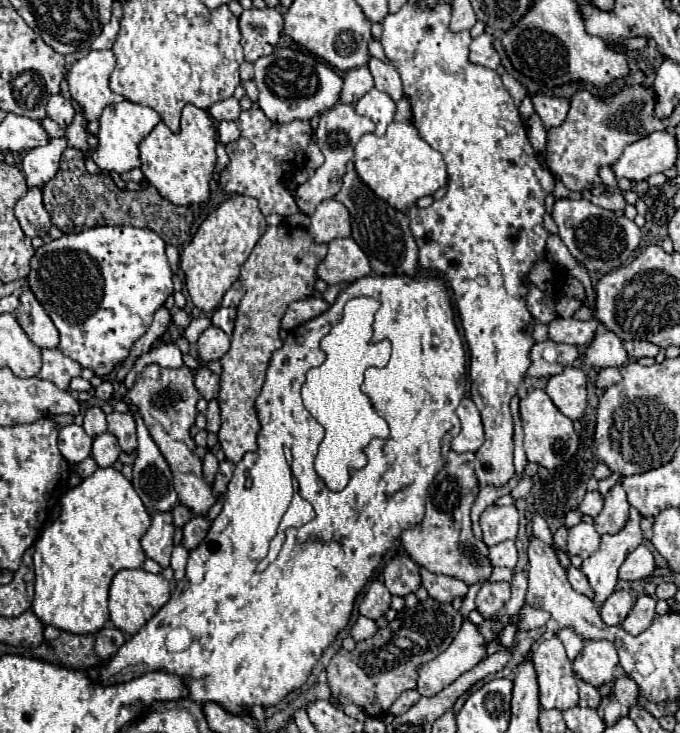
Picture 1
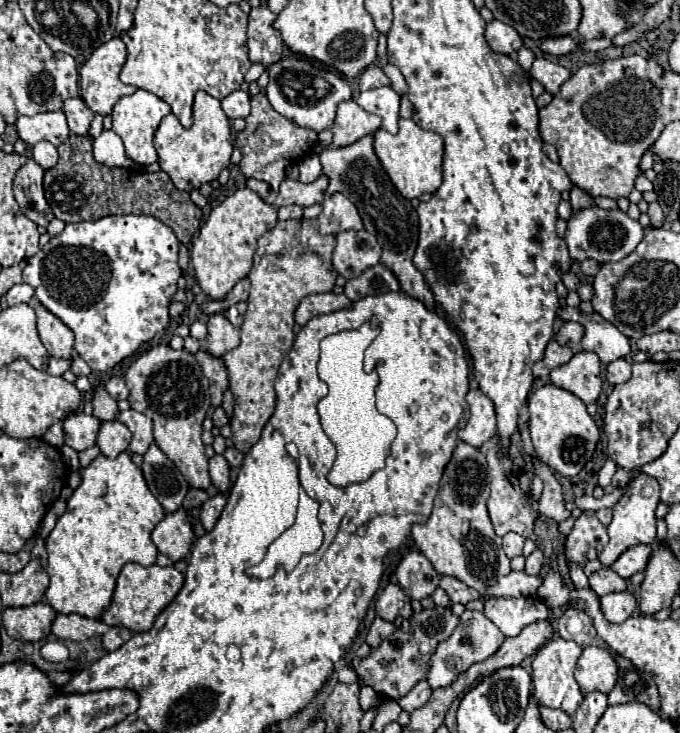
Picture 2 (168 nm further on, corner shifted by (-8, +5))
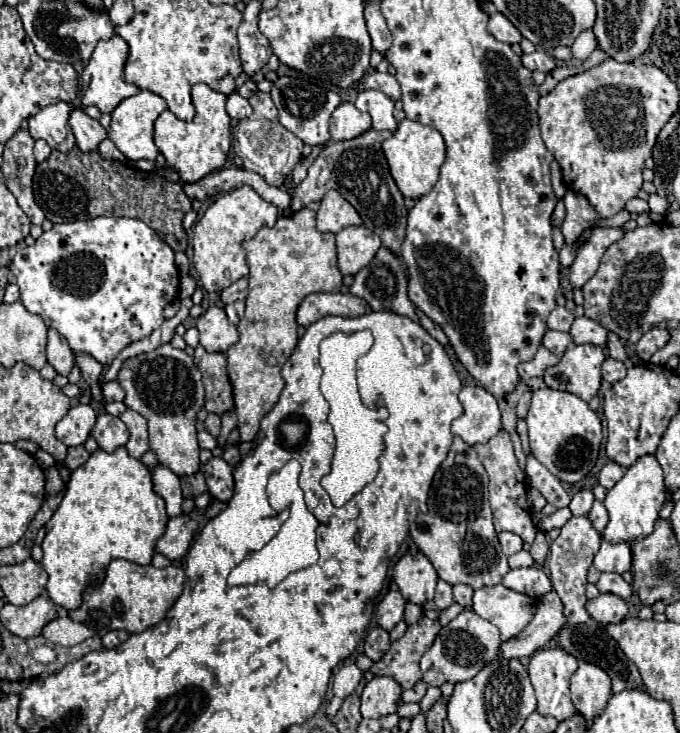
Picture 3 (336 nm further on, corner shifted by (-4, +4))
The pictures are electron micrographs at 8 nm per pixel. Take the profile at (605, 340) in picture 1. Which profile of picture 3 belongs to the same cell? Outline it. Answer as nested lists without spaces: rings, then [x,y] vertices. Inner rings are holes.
[[[576,318],[570,328],[570,336],[572,336],[574,344],[606,346],[606,334],[608,334],[608,330],[590,318]]]

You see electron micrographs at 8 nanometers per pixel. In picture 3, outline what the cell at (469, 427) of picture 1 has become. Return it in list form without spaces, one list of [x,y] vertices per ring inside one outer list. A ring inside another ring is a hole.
[[[466,384],[460,392],[460,402],[464,406],[464,414],[452,422],[452,434],[460,436],[466,444],[478,444],[488,442],[492,436],[496,436],[502,428],[502,414],[498,408],[498,400],[484,390],[480,384]]]

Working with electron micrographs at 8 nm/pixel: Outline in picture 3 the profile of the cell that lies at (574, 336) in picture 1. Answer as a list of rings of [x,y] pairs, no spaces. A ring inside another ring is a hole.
[[[546,330],[544,338],[542,338],[542,346],[552,350],[552,354],[556,354],[556,356],[562,356],[570,344],[572,344],[572,338],[570,338],[568,332]]]

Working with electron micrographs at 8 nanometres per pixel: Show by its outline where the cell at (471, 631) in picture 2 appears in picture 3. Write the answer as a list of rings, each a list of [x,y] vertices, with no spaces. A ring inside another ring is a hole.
[[[464,610],[462,614],[458,614],[454,620],[450,620],[450,624],[446,624],[440,630],[440,634],[436,636],[430,650],[422,656],[420,668],[424,674],[424,682],[428,686],[442,686],[444,682],[456,684],[456,682],[470,680],[498,656],[500,644],[502,644],[500,632],[494,624],[480,618],[472,610]]]

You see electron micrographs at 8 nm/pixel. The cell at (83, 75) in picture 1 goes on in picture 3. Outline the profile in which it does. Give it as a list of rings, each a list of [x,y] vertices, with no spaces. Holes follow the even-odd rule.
[[[114,34],[110,40],[102,40],[96,46],[96,50],[94,50],[94,54],[92,54],[88,66],[84,68],[82,78],[80,78],[80,94],[82,94],[80,102],[82,102],[82,106],[94,104],[100,108],[100,112],[112,112],[122,100],[140,92],[138,86],[126,84],[122,78],[126,58],[128,58],[128,44],[118,34]]]

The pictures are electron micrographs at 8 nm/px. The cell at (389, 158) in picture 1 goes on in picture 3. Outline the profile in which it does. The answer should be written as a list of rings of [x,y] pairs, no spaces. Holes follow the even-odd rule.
[[[406,118],[400,122],[400,126],[392,138],[384,140],[382,148],[384,148],[386,160],[388,160],[392,178],[396,180],[400,192],[406,198],[416,200],[434,188],[438,174],[440,174],[440,166],[446,160],[446,144],[444,144],[442,134],[436,128],[430,128],[430,126],[424,126],[420,122]]]

